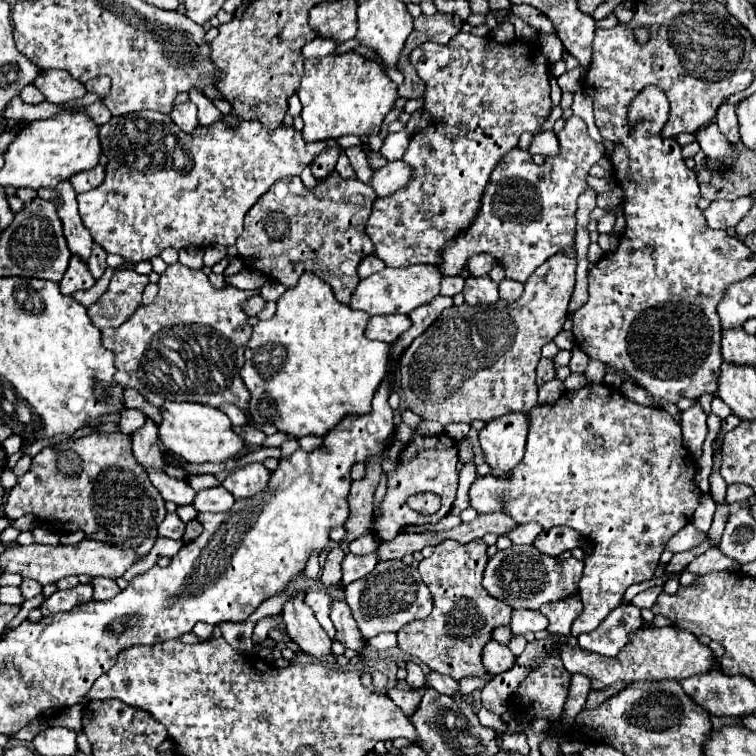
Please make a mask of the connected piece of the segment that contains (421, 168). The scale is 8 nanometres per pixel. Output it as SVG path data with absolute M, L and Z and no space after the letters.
M458 34L445 45L434 42L420 44L412 50L410 62L426 84L424 110L430 114L434 130L420 130L412 134L408 150L402 156L412 170L408 186L386 198L376 198L370 220L366 222L366 234L374 242L376 256L392 268L438 264L444 244L448 244L466 228L466 224L474 220L482 192L498 160L518 146L518 138L524 130L536 132L552 110L548 78L550 62L534 42L514 40L498 44L490 38Z

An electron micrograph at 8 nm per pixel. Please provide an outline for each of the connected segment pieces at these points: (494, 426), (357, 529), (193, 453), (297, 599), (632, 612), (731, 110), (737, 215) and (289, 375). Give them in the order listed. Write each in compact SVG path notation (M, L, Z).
M506 414L486 422L480 430L480 444L490 466L492 476L506 478L510 470L522 460L528 434L526 414Z
M372 458L366 464L366 476L362 480L352 482L352 490L348 494L348 506L350 506L350 520L346 520L346 536L342 544L350 544L358 536L372 534L372 512L374 512L374 492L380 480L382 468L380 458Z
M168 402L160 408L162 422L158 428L158 438L166 450L186 462L226 462L242 452L242 438L232 432L230 420L218 408L194 402Z
M300 590L298 594L294 594L284 604L282 618L284 618L284 624L286 624L286 632L302 648L302 652L312 654L318 660L336 664L336 656L330 654L332 640L320 628L318 620L314 618L314 612L304 602L304 596L306 596L306 592Z
M620 604L604 618L604 622L596 630L580 634L578 644L588 652L616 656L626 646L628 636L638 628L642 628L640 608L636 608L634 604Z
M724 102L718 112L716 112L716 124L720 128L720 132L734 144L740 140L738 134L738 118L736 118L736 106Z
M748 196L738 200L718 200L718 202L710 202L710 206L702 214L710 228L726 230L730 226L736 226L744 218L744 214L750 210L752 204L754 202Z
M302 274L296 288L286 290L276 304L276 314L270 320L254 326L246 346L246 362L240 372L252 396L250 412L254 422L272 424L284 434L302 438L306 434L324 436L346 414L368 414L372 396L386 376L390 356L390 344L374 342L364 336L370 316L340 304L330 286L312 274Z

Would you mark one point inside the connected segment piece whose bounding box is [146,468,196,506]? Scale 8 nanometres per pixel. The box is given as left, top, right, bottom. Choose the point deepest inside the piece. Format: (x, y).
(177, 491)

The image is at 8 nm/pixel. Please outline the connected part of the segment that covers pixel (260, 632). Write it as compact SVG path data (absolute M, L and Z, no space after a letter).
M276 616L276 618L262 618L258 624L256 624L256 630L254 630L254 644L258 644L258 642L262 642L264 638L268 638L268 632L270 630L274 630L274 628L278 628L278 624L280 624L282 620Z

